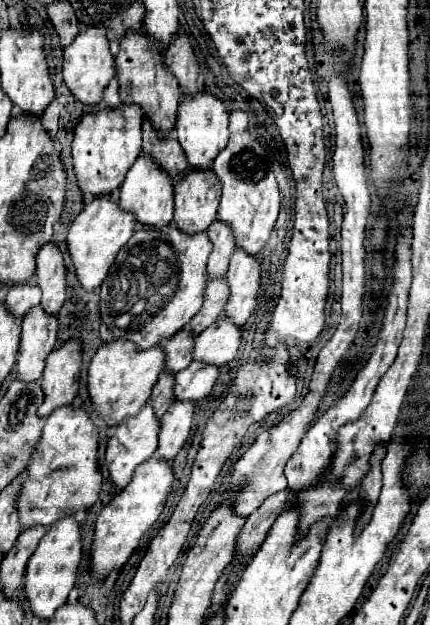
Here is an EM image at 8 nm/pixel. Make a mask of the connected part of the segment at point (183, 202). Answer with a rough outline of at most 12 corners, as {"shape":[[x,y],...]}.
{"shape":[[187,171],[175,183],[175,225],[201,233],[217,219],[219,181]]}

